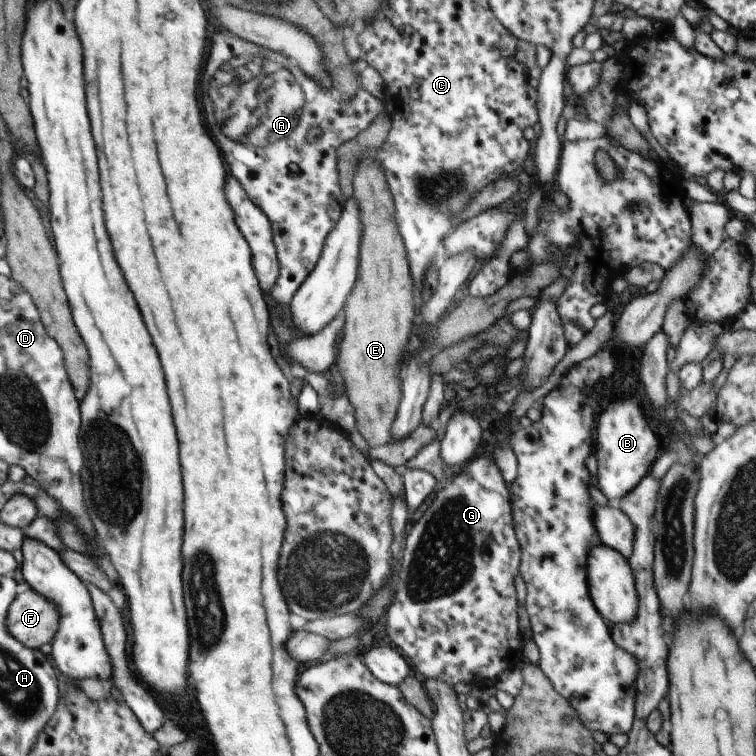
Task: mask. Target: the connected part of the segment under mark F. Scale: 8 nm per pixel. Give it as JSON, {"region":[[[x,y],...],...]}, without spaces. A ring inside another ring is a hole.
{"region":[[[37,590],[21,593],[10,606],[7,626],[11,634],[27,648],[37,650],[55,640],[61,624],[61,614],[55,602],[41,596]]]}

